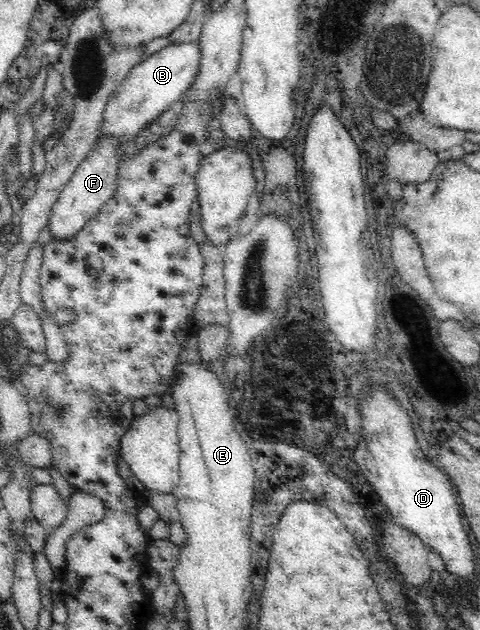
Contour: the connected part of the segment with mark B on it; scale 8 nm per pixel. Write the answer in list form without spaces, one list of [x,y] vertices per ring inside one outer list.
[[[170,42],[160,51],[140,60],[108,97],[99,134],[118,139],[120,146],[128,140],[133,140],[148,123],[152,123],[160,114],[170,109],[173,103],[182,99],[195,81],[200,67],[199,61],[198,43],[191,42]]]

